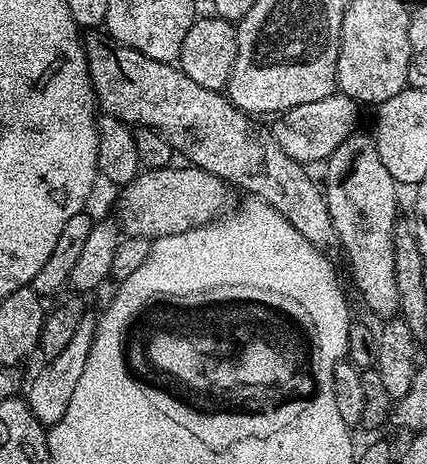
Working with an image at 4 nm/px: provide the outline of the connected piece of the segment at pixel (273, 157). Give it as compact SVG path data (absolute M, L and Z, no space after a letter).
M90 29L85 32L84 46L86 60L90 66L90 80L94 86L94 97L97 106L103 112L120 121L147 127L160 133L170 142L179 156L183 155L185 162L192 167L199 167L216 177L220 177L227 185L234 183L243 187L251 196L263 199L276 213L280 213L297 231L304 233L311 245L321 249L338 247L338 234L332 225L332 217L328 213L326 196L323 188L314 184L307 168L297 163L288 153L280 149L269 130L261 131L255 120L246 112L231 103L221 90L213 91L201 85L196 85L181 67L174 63L161 63L155 59L144 57L144 53L132 50L128 45L111 39L102 29Z

